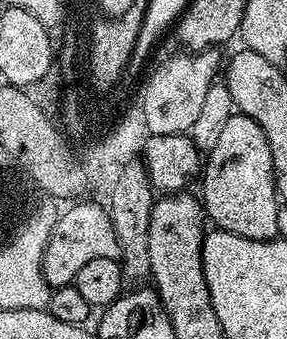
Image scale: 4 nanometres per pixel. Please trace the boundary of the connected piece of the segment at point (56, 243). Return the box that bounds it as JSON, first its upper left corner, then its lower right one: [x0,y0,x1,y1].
[42,201,120,288]

